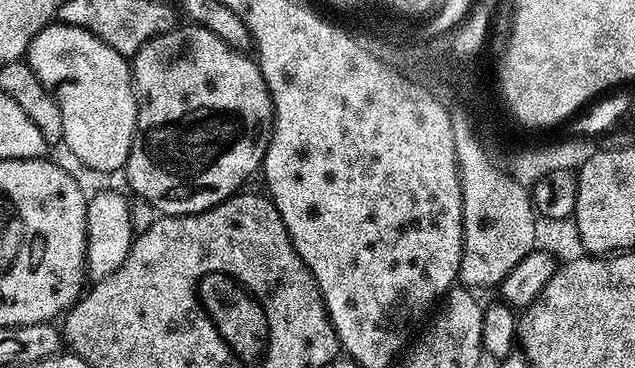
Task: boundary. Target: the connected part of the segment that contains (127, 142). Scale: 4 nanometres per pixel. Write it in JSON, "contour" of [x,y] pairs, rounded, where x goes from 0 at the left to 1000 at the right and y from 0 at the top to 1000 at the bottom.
{"contour":[[[82,65],[72,71],[55,106],[49,111],[49,125],[43,133],[41,177],[49,177],[52,198],[61,209],[61,223],[69,247],[85,258],[87,274],[93,283],[96,315],[101,321],[101,364],[98,383],[106,386],[106,397],[112,405],[112,418],[124,440],[132,440],[143,462],[157,462],[162,473],[175,473],[180,462],[192,465],[200,448],[206,410],[213,402],[213,378],[219,364],[219,258],[213,250],[213,207],[209,179],[202,160],[192,147],[186,147],[172,120],[161,114],[151,92],[143,92],[137,82],[129,82],[117,65]]]}

